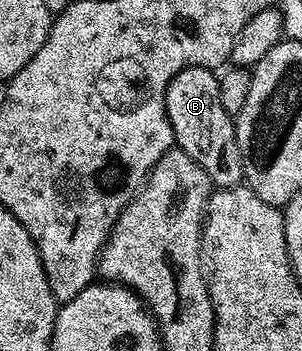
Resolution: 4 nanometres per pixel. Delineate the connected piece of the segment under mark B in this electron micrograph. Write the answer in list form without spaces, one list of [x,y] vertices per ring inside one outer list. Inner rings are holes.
[[[210,67],[181,69],[173,81],[169,81],[165,93],[165,109],[169,125],[173,125],[175,147],[189,153],[193,161],[205,169],[216,188],[238,187],[244,182],[241,149],[237,145],[235,121],[221,105],[220,76]]]

